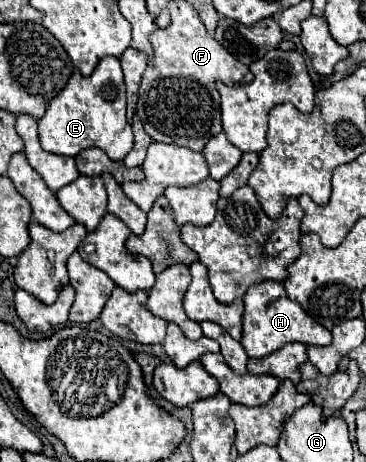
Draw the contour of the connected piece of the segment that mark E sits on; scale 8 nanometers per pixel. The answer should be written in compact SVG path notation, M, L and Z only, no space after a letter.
M104 57L90 77L82 77L80 71L74 69L66 87L58 93L58 97L54 97L54 101L50 101L44 117L38 121L38 133L40 133L42 149L48 153L74 157L82 149L100 147L110 159L114 159L114 161L124 159L128 155L128 151L132 149L134 133L126 121L126 89L124 89L124 77L122 77L122 69L120 69L120 61L116 57Z

